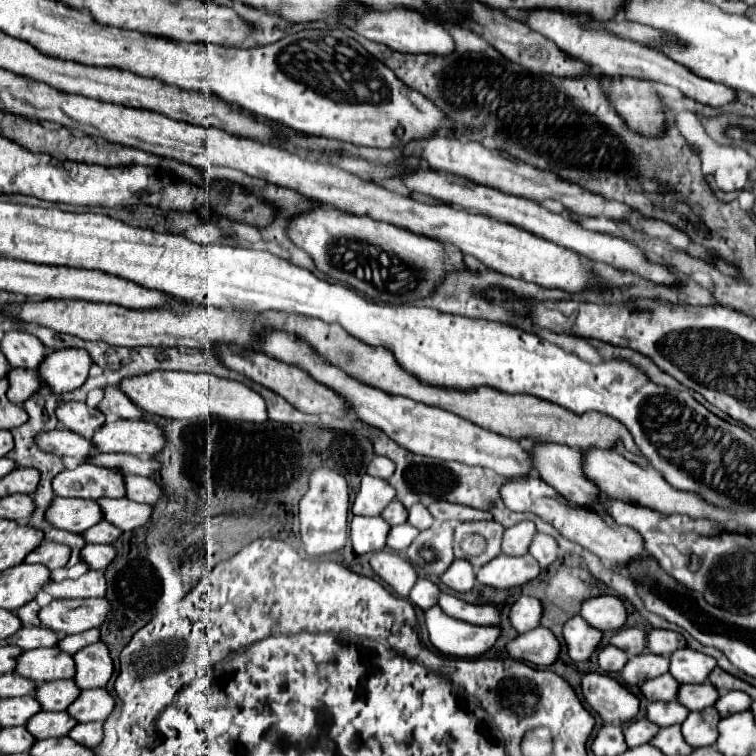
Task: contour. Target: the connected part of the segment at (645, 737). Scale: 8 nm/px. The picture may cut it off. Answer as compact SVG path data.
M639 719L625 729L625 741L629 747L639 747L649 743L657 735L657 731L659 727L655 723L651 723L649 719Z

